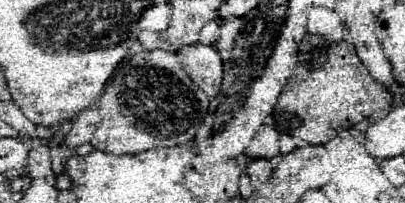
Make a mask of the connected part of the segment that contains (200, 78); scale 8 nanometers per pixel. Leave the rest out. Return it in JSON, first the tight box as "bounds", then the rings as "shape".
{"bounds":[178,42,222,96],"shape":[[[194,42],[190,46],[184,46],[178,54],[182,56],[184,66],[188,68],[194,84],[206,96],[216,96],[222,84],[222,60],[218,50],[214,46]]]}

